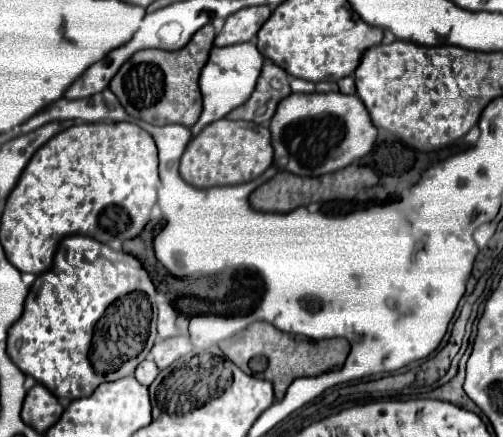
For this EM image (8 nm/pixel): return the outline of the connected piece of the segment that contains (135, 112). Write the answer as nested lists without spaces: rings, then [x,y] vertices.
[[[213,24],[203,26],[187,46],[175,52],[167,50],[141,50],[135,52],[115,74],[109,88],[115,92],[125,112],[131,118],[139,118],[151,124],[183,124],[191,128],[203,108],[199,92],[199,74],[209,58],[209,50],[215,40]]]

